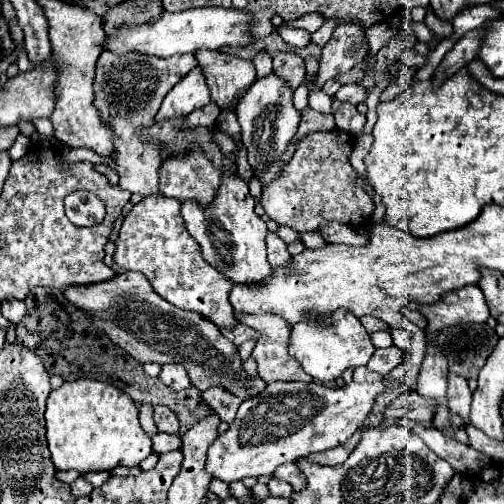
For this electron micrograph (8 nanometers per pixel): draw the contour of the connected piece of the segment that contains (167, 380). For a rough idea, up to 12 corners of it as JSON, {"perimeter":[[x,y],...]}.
{"perimeter":[[163,365],[159,379],[175,391],[191,387],[185,367]]}

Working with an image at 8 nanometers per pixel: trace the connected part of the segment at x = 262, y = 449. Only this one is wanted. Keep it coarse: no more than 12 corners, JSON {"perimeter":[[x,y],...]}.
{"perimeter":[[387,379],[269,383],[209,447],[225,483],[343,445]]}

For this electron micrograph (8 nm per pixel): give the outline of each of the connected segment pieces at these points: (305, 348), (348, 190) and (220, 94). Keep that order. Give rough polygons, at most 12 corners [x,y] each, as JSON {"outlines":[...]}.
{"outlines":[[[339,309],[331,325],[295,323],[289,353],[315,381],[367,365],[375,347]],[[315,131],[263,189],[297,233],[369,227],[373,199],[349,163],[353,137]],[[197,51],[213,103],[231,107],[255,81],[251,61]]]}

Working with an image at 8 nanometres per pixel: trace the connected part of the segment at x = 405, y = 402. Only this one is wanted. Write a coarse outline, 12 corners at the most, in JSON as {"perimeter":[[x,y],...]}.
{"perimeter":[[403,393],[389,403],[385,419],[411,417],[433,425],[435,401]]}

